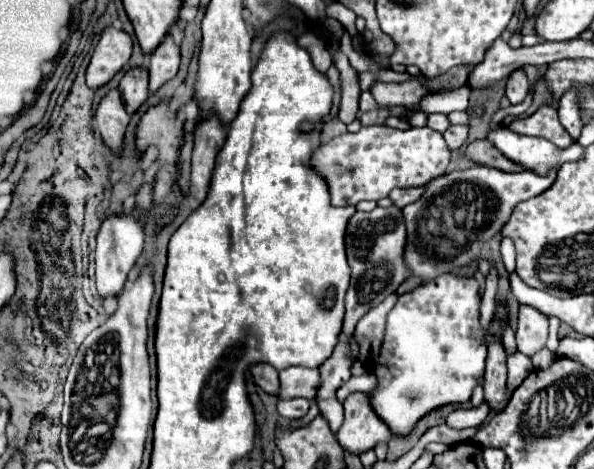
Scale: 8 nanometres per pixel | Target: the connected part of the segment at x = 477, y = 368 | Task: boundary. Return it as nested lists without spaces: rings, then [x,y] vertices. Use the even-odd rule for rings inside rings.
[[[455,275],[437,277],[433,283],[423,283],[417,289],[401,295],[387,315],[385,339],[379,355],[373,359],[371,371],[379,377],[377,389],[371,393],[375,413],[391,427],[393,433],[407,435],[417,419],[435,407],[447,403],[465,403],[471,399],[473,387],[485,371],[487,341],[479,325],[479,283]]]

